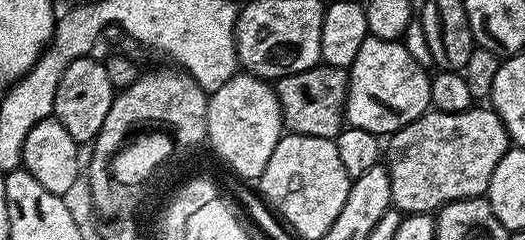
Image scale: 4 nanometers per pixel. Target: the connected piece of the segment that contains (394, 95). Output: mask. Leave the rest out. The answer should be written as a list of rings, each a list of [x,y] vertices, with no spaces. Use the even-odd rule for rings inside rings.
[[[372,36],[359,44],[359,56],[348,67],[349,95],[345,101],[348,125],[378,136],[388,136],[422,118],[431,106],[431,74],[407,52],[404,41],[379,40]]]

